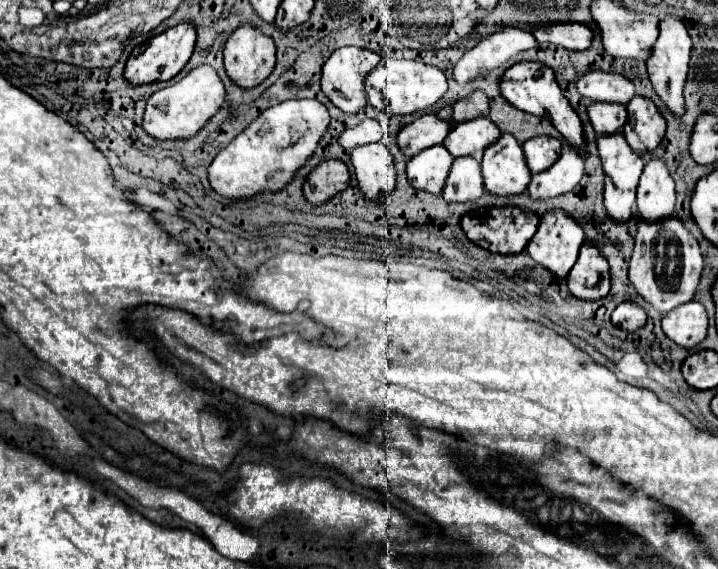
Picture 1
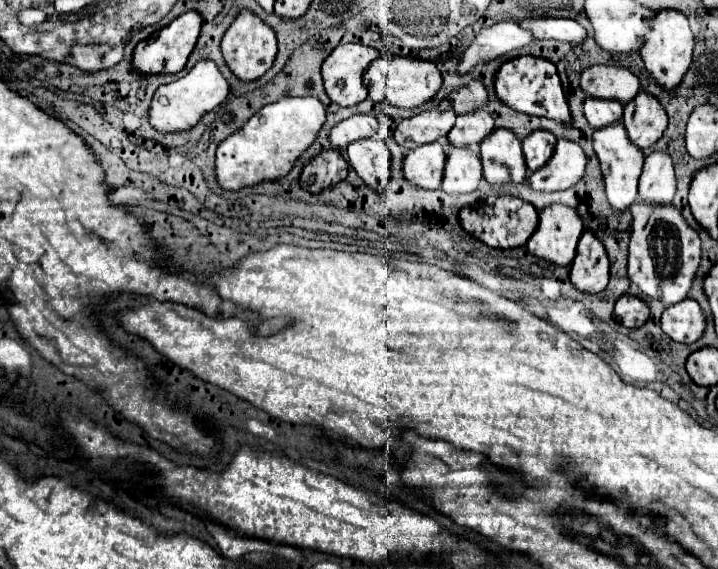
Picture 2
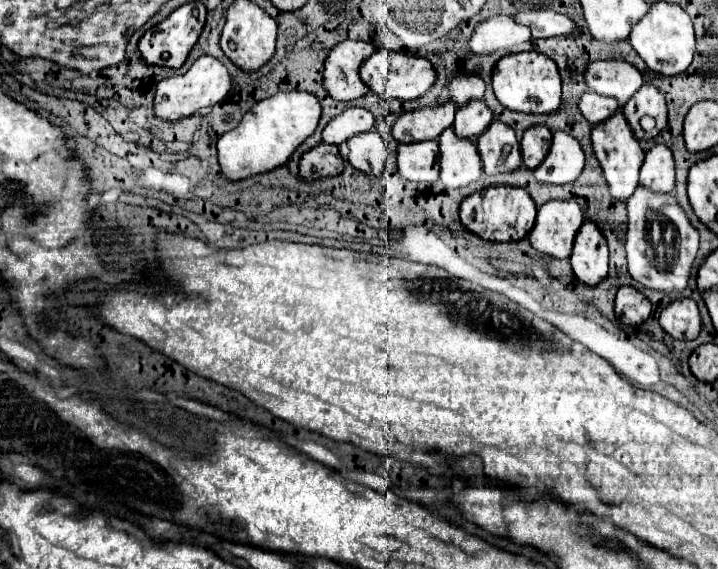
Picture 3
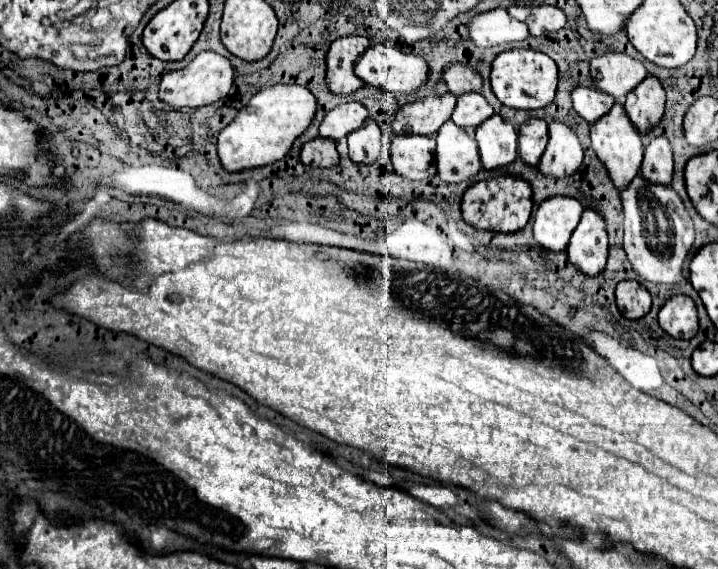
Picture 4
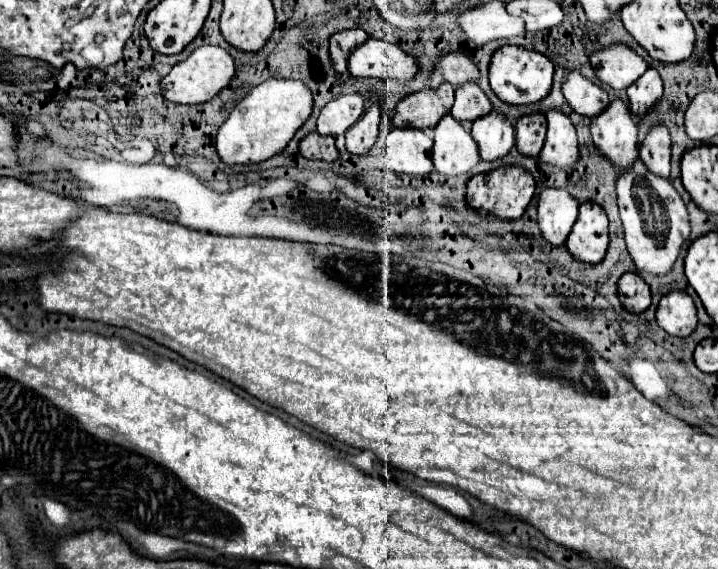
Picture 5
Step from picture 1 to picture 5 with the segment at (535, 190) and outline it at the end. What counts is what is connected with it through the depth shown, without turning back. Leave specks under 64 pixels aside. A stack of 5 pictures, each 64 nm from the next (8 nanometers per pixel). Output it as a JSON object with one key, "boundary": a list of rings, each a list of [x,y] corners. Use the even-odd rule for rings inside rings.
{"boundary":[[[554,108],[546,112],[546,120],[548,120],[548,134],[544,148],[540,152],[540,160],[558,168],[572,166],[578,160],[576,128],[572,120],[564,112]]]}

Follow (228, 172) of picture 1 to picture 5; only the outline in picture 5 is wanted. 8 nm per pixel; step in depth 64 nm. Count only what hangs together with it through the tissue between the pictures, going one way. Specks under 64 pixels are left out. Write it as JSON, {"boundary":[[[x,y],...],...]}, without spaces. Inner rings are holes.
{"boundary":[[[268,78],[254,86],[236,108],[230,112],[226,122],[218,128],[216,150],[226,164],[250,164],[262,162],[286,148],[296,130],[306,122],[312,112],[312,92],[302,80],[290,78]]]}

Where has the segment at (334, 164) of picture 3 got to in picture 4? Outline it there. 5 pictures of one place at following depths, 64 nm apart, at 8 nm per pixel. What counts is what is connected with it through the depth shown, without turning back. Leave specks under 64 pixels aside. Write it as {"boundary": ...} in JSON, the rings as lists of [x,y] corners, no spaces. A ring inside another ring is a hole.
{"boundary":[[[322,136],[304,144],[300,152],[300,160],[308,166],[334,166],[338,164],[338,152],[334,140],[324,140]]]}

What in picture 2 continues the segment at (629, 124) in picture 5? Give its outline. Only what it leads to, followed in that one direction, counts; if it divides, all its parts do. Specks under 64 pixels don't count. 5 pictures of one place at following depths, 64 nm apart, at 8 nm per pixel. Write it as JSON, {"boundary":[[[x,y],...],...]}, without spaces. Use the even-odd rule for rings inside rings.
{"boundary":[[[622,122],[620,124],[610,124],[608,128],[594,130],[592,142],[594,142],[594,152],[596,152],[596,156],[600,160],[600,166],[602,166],[608,202],[616,212],[624,212],[636,200],[636,188],[638,188],[638,178],[640,178],[640,172],[642,172],[642,164],[644,164],[644,154],[642,154],[640,148],[636,148],[628,140],[628,134],[624,132]]]}

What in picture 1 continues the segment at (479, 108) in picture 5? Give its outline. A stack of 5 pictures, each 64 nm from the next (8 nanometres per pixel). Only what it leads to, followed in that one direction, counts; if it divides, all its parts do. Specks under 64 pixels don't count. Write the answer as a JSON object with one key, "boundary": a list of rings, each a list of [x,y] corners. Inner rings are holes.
{"boundary":[[[482,116],[480,120],[464,120],[464,124],[456,124],[456,128],[446,136],[444,146],[452,156],[478,156],[486,146],[496,142],[498,136],[498,126],[490,118]]]}

